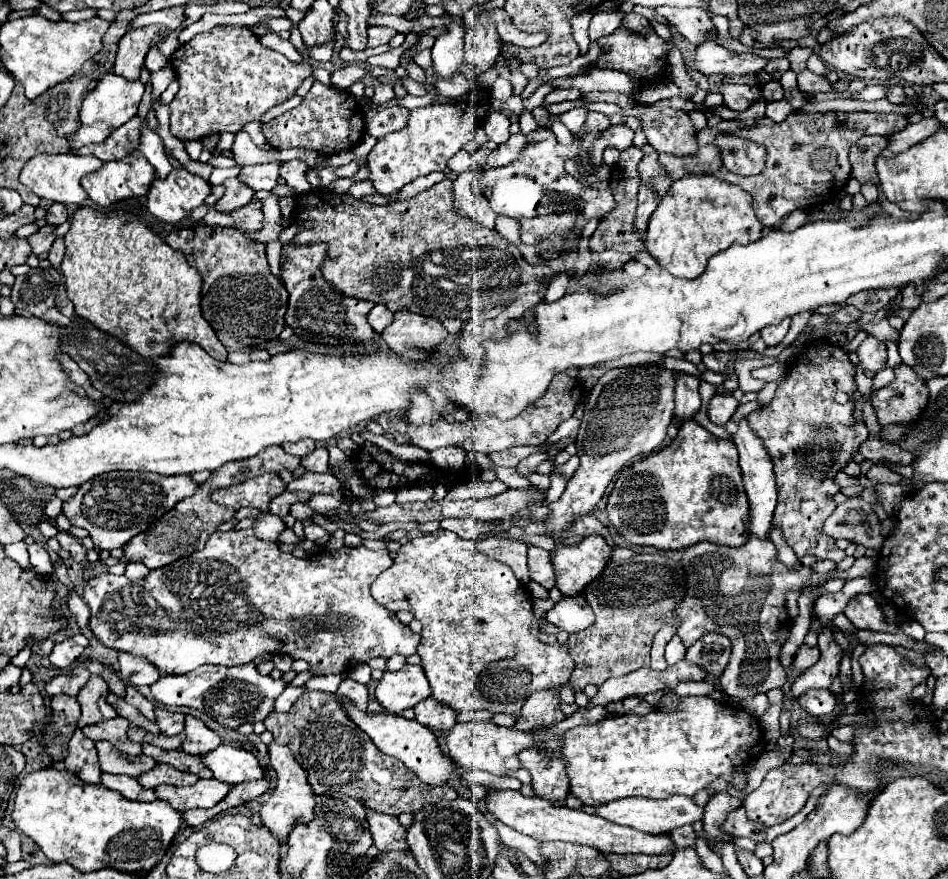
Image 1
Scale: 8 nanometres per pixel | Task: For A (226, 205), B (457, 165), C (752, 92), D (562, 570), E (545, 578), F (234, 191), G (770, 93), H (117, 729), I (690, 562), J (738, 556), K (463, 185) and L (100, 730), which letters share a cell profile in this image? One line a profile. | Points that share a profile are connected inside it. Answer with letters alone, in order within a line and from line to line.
A F
B
C
D
E
G
H L
I J
K

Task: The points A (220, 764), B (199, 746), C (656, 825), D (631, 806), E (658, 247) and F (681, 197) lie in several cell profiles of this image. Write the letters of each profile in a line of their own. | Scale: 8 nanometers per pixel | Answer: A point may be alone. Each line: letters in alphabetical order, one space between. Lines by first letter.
A
B
C D
E F

